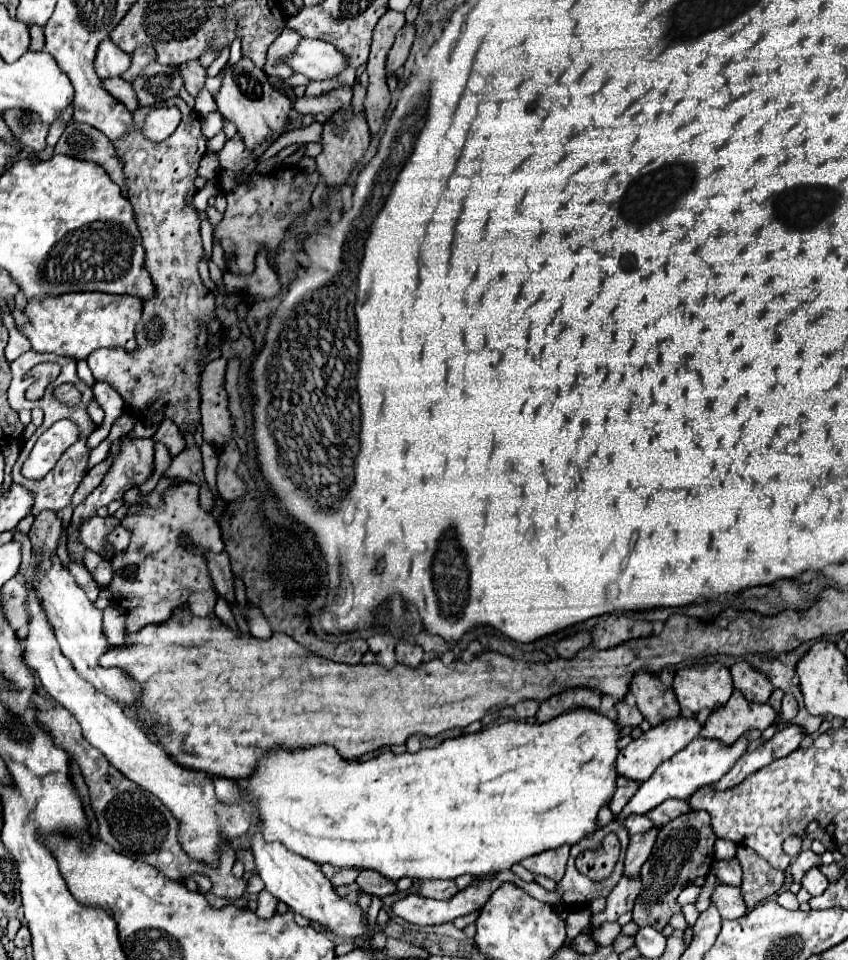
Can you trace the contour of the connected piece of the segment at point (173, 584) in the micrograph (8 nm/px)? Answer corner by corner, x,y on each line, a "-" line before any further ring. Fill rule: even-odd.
183,484
163,492
165,504
159,510
143,504
139,516
127,516
121,524
133,530
129,548
117,552
111,562
115,578
111,588
115,600
127,610
127,632
137,632
147,624
161,624
171,616
171,610
189,602
195,616
205,617
214,611
218,594
209,575
203,552
225,550
219,526
213,516
199,506
199,486
-
179,534
187,534
197,552
189,554
179,544

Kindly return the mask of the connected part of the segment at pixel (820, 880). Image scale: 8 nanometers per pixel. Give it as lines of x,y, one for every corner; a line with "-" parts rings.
811,868
811,870
803,876
803,880
801,880
801,886
803,886
811,896
821,896
823,890
827,888
827,884
829,884
829,880
827,880
825,874
821,874
819,868

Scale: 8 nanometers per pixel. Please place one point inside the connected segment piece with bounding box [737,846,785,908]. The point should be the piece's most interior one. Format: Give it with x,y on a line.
760,881

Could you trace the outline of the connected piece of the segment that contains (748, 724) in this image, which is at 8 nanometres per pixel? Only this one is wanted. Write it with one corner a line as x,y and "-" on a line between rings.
733,690
729,702
713,710
699,736
717,738
725,744
733,744
751,728
765,730
773,724
775,716
777,712
773,710
773,706
749,702
739,690

